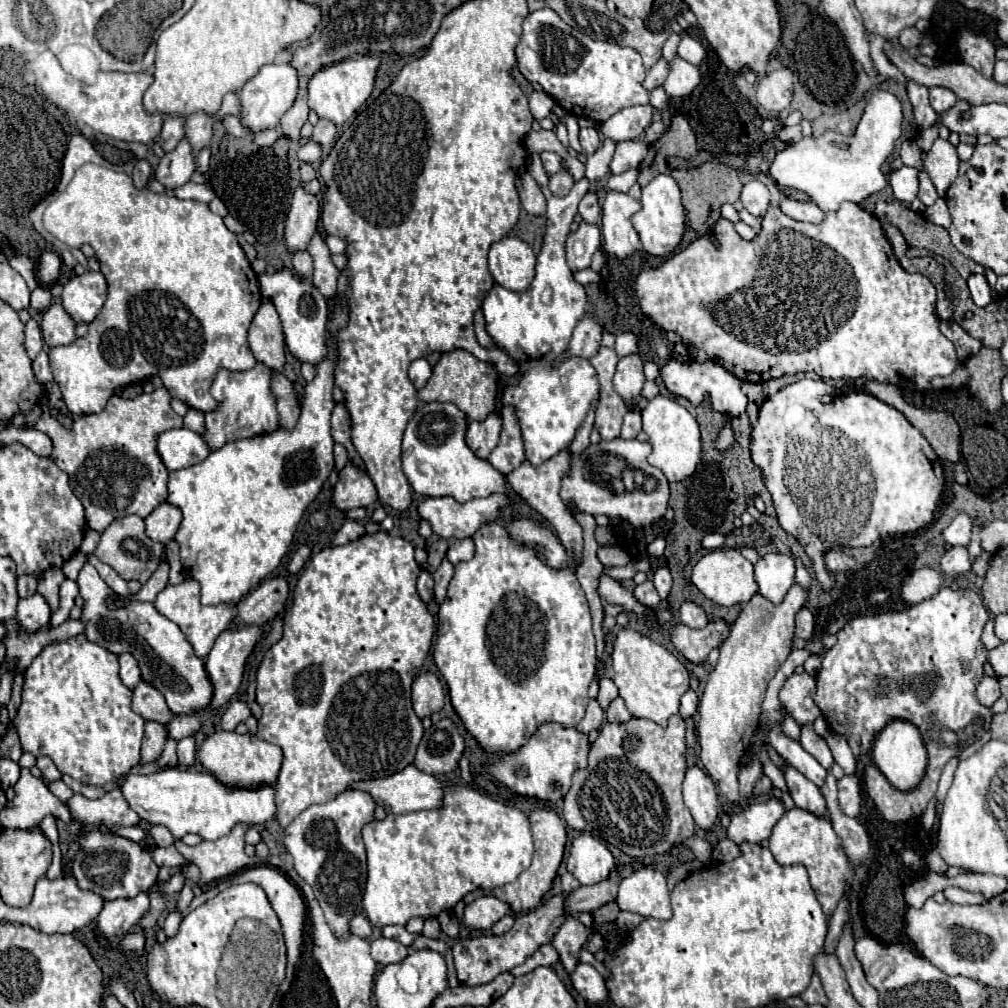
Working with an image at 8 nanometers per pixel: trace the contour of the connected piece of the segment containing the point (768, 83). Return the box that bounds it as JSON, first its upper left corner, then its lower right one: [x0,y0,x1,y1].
[757,67,795,113]

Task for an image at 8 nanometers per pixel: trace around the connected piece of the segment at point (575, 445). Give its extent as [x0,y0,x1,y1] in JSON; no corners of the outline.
[570,411,593,455]

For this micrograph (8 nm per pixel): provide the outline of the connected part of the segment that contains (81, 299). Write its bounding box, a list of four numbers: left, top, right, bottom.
[63,271,107,323]

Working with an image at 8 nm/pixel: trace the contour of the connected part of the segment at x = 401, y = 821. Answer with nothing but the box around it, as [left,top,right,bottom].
[363,785,533,929]

